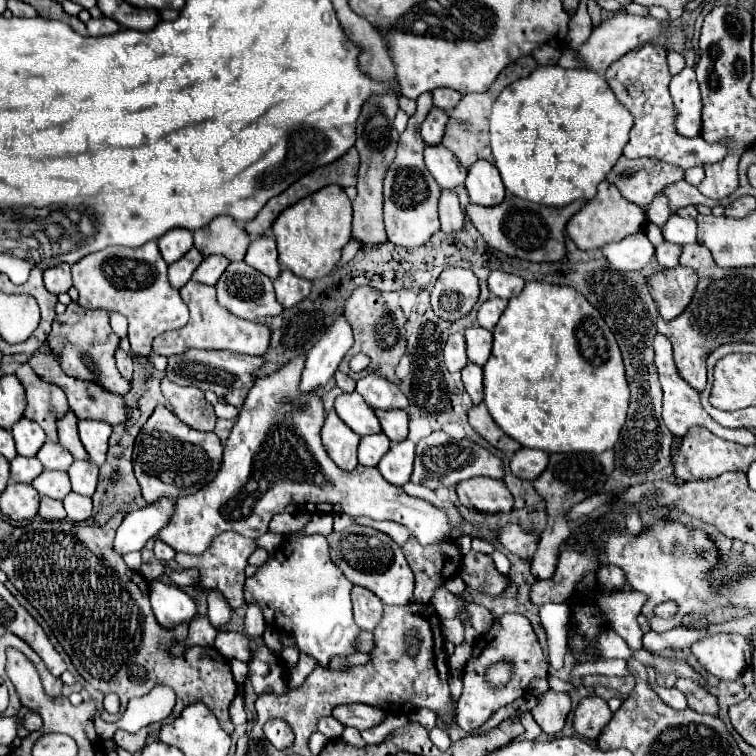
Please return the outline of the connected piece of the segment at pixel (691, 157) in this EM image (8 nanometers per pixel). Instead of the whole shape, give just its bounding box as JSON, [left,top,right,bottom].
[605,44,727,168]

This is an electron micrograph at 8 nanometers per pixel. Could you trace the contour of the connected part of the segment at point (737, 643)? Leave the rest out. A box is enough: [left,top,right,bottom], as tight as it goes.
[691,634,751,680]

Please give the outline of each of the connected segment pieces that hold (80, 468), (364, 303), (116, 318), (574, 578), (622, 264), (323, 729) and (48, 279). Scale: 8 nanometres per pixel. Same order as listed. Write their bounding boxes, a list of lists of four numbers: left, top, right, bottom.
[[69,460,99,496],[339,286,405,382],[111,312,127,336],[529,550,597,606],[601,232,655,272],[317,716,343,740],[43,264,71,294]]

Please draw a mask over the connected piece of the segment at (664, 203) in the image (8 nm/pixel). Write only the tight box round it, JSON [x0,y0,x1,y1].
[647,192,673,228]

